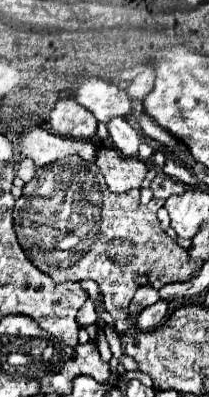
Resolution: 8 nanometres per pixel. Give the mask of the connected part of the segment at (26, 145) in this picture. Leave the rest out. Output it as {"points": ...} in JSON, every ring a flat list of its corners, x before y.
{"points":[[42,127,24,131,18,139,18,149,22,157,28,157,36,163,36,167,48,165,52,161,64,159,68,155,80,155,86,161,94,161,98,145,86,139,68,139,54,135]]}

